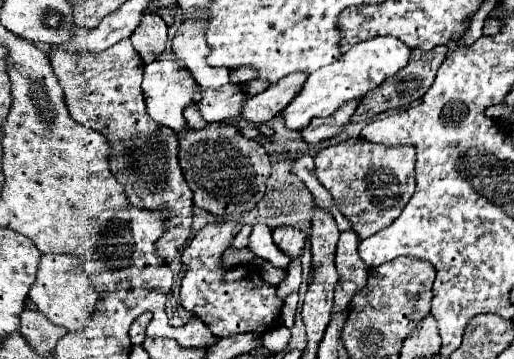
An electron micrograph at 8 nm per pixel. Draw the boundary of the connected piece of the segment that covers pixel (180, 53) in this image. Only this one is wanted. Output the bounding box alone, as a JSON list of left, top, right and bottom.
[173,26,229,90]

